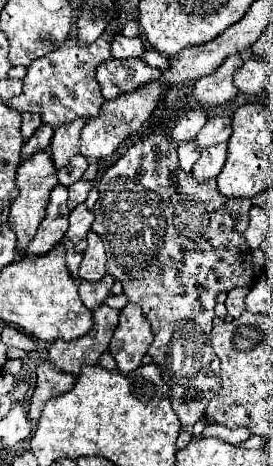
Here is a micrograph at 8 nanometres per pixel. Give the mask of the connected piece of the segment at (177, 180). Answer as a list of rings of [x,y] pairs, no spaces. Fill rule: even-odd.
[[[153,133],[135,143],[101,175],[97,189],[99,199],[93,209],[95,221],[91,229],[105,245],[107,273],[123,285],[123,295],[143,309],[151,325],[153,341],[147,355],[153,357],[153,363],[161,369],[163,381],[171,389],[171,405],[181,421],[177,449],[185,449],[193,439],[193,425],[203,417],[207,403],[221,389],[219,359],[213,355],[209,343],[215,297],[221,291],[253,285],[251,249],[243,237],[253,203],[251,199],[229,199],[221,195],[215,179],[199,183],[191,173],[185,173],[179,167],[177,147],[167,139],[167,133]]]

